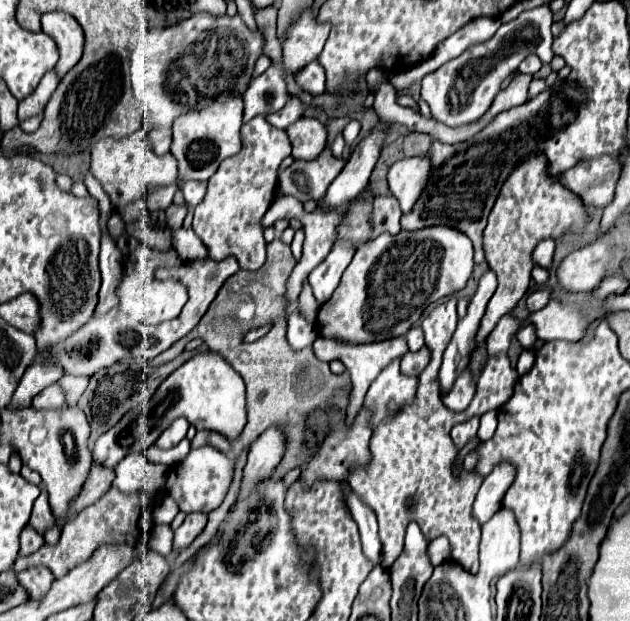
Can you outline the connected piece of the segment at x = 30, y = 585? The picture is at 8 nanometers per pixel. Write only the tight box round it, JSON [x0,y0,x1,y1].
[18,566,54,600]

